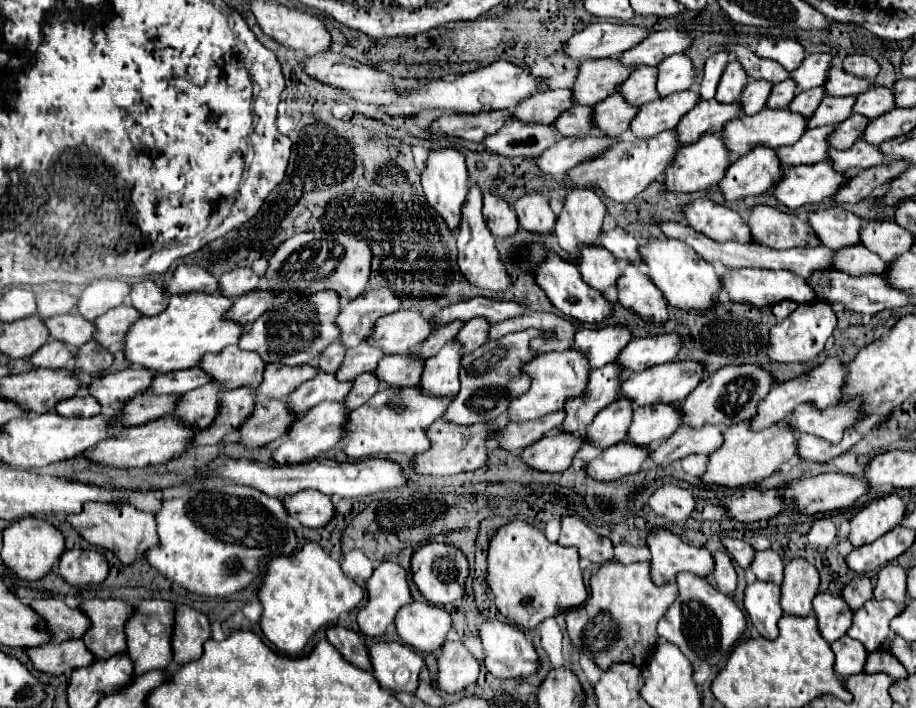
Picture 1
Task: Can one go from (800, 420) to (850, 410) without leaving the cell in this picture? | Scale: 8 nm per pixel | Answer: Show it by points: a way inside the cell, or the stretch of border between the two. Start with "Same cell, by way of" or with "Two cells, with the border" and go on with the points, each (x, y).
Same cell, by way of (808, 415), (817, 419)

